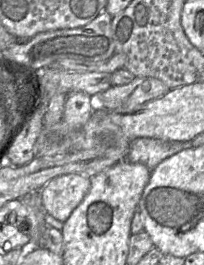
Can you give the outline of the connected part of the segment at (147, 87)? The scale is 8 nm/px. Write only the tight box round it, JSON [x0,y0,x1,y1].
[91,77,170,112]

